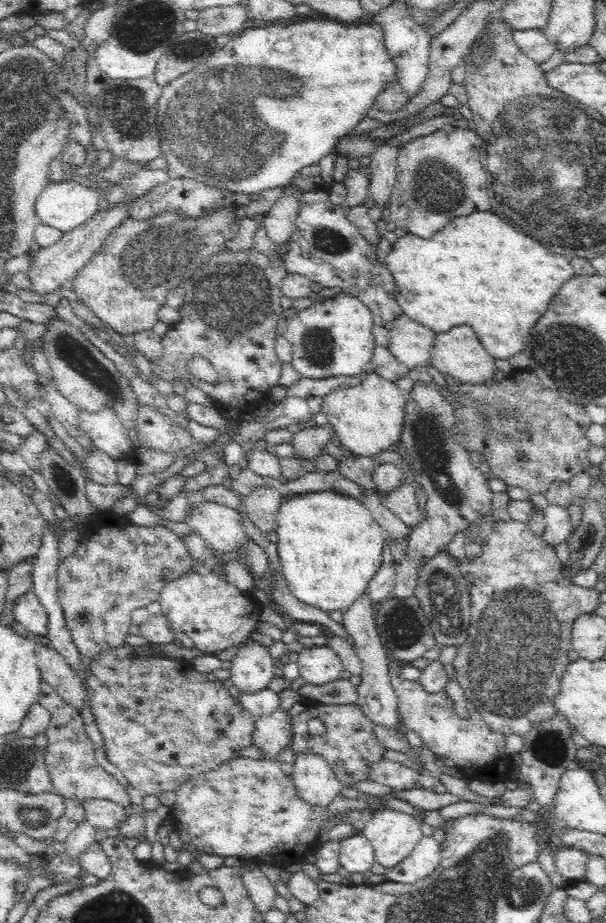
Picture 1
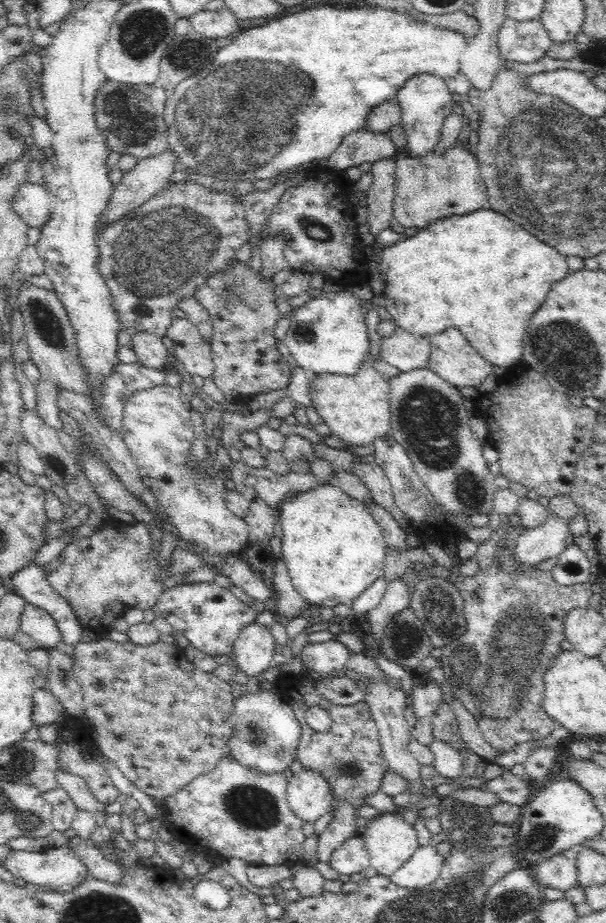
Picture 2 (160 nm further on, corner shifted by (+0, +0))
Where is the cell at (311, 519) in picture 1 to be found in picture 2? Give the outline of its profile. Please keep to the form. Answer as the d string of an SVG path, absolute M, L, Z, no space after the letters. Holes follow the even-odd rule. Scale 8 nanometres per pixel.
M319 484L316 488L303 490L300 493L290 496L287 501L282 503L278 508L280 528L282 528L282 550L285 558L285 563L291 576L294 588L303 596L305 600L319 606L336 606L337 604L351 604L353 600L364 592L377 578L384 577L384 561L386 556L386 548L388 547L379 524L369 512L369 509L364 503L351 498L340 487L331 484Z

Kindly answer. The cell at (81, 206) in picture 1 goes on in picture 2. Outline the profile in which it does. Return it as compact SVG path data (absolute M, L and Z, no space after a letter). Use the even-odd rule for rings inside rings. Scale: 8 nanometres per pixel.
M22 182L12 196L14 213L30 228L42 227L50 217L52 199L40 184Z

